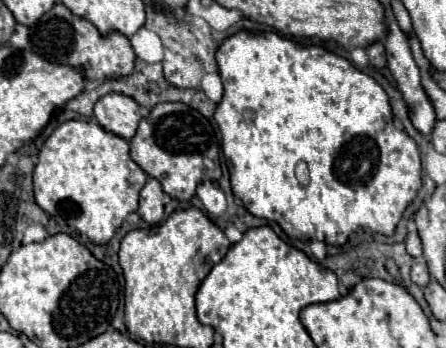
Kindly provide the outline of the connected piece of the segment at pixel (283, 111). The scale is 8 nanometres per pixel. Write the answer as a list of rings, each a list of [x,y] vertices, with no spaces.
[[[239,30],[237,34],[225,38],[221,42],[221,48],[217,48],[217,64],[219,64],[223,88],[225,88],[223,98],[215,110],[215,120],[221,130],[221,150],[223,150],[229,174],[231,174],[231,188],[243,200],[245,208],[253,216],[275,220],[285,230],[285,234],[291,238],[305,238],[305,240],[315,238],[315,240],[335,244],[335,246],[345,244],[345,240],[357,228],[385,236],[394,234],[403,210],[409,206],[409,202],[415,198],[417,190],[421,188],[421,156],[419,156],[419,148],[415,140],[405,130],[395,128],[391,106],[389,106],[389,96],[371,76],[357,70],[349,60],[325,50],[323,46],[297,48],[295,42],[275,32],[259,34],[259,32]]]

